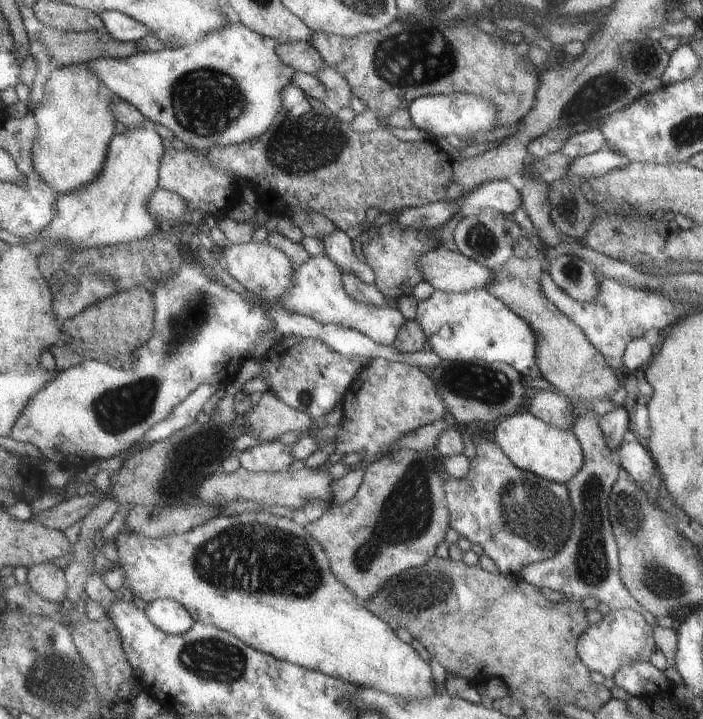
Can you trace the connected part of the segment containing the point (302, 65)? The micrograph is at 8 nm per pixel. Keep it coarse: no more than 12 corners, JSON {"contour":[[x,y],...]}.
{"contour":[[307,42],[279,44],[279,60],[295,72],[323,68],[317,48]]}

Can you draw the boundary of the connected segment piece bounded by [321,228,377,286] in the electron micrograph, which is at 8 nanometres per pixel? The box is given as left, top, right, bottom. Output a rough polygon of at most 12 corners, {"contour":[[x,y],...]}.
{"contour":[[337,228],[321,242],[345,270],[377,286],[377,276],[361,264],[345,230]]}

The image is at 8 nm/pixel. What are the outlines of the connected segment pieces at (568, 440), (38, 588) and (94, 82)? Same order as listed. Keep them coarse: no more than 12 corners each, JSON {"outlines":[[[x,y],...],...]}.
{"outlines":[[[531,412],[505,418],[495,440],[515,466],[559,484],[583,472],[575,428]],[[53,562],[29,570],[33,592],[49,602],[67,598],[65,570]],[[87,70],[33,112],[35,172],[61,198],[103,180],[119,120]]]}

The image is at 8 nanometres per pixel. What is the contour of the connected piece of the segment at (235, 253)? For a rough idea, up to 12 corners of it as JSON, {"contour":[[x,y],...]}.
{"contour":[[267,242],[227,244],[221,266],[247,292],[281,298],[295,262]]}

